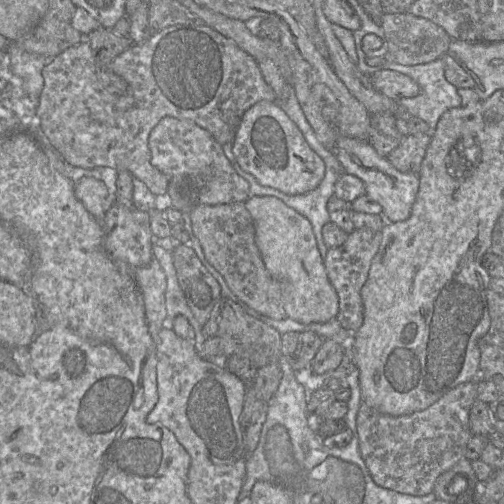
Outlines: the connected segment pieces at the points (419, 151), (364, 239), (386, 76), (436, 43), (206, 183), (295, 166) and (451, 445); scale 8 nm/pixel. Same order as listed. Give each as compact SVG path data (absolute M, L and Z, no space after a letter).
M408 134L387 159L400 172L418 174L430 142L430 134Z
M355 229L348 235L343 245L328 249L324 264L328 279L339 298L339 311L336 318L349 332L356 333L363 324L364 307L361 289L368 279L372 260L378 252L381 241L382 231Z
M380 70L370 75L374 88L393 99L413 98L420 93L419 85L409 76L392 70Z
M384 13L379 24L385 34L388 50L382 57L367 59L370 66L379 66L384 63L397 63L404 66L426 64L441 58L453 41L442 27L426 18L417 17L410 13Z
M174 117L163 118L151 131L148 146L151 163L169 179L186 177L197 191L198 205L246 202L249 183L232 166L214 137L197 124Z
M259 101L244 113L232 146L244 171L253 175L261 185L288 195L305 194L314 190L325 175L323 159L275 102Z
M472 380L451 389L428 408L408 415L382 414L362 403L357 417L359 447L373 481L402 494L433 493L438 477L465 457L473 437L469 418L476 399L477 380Z

